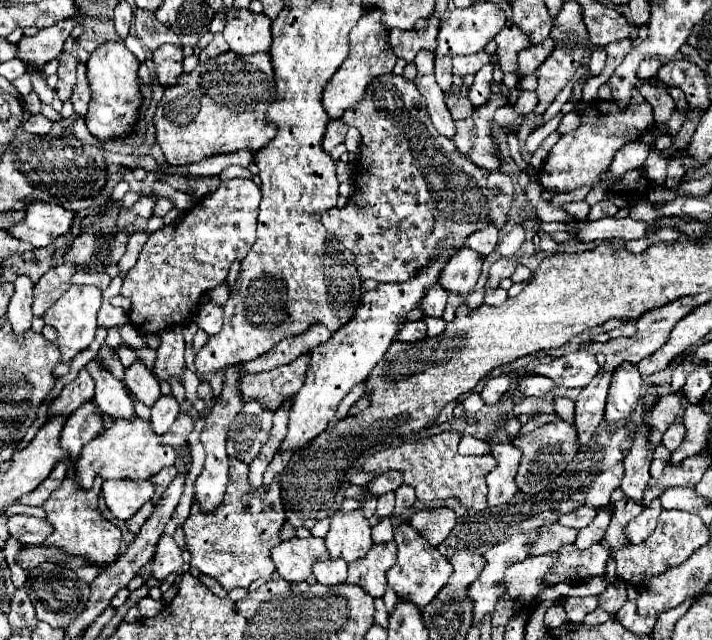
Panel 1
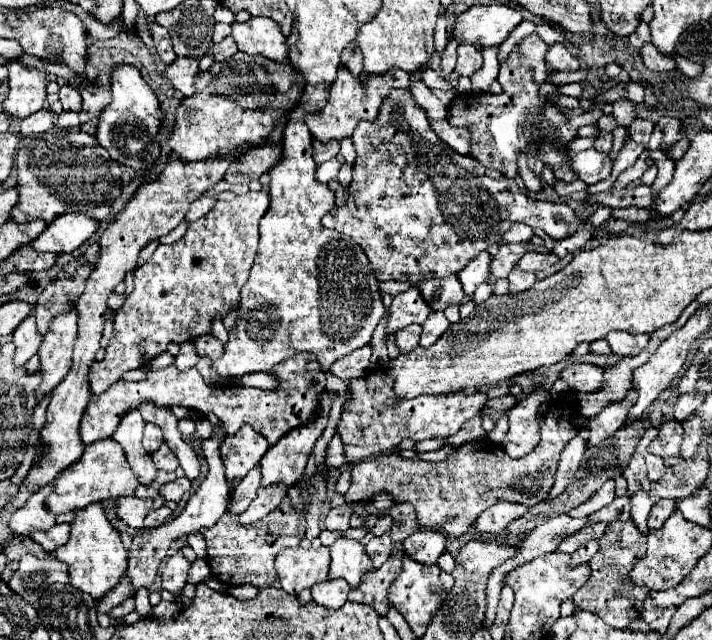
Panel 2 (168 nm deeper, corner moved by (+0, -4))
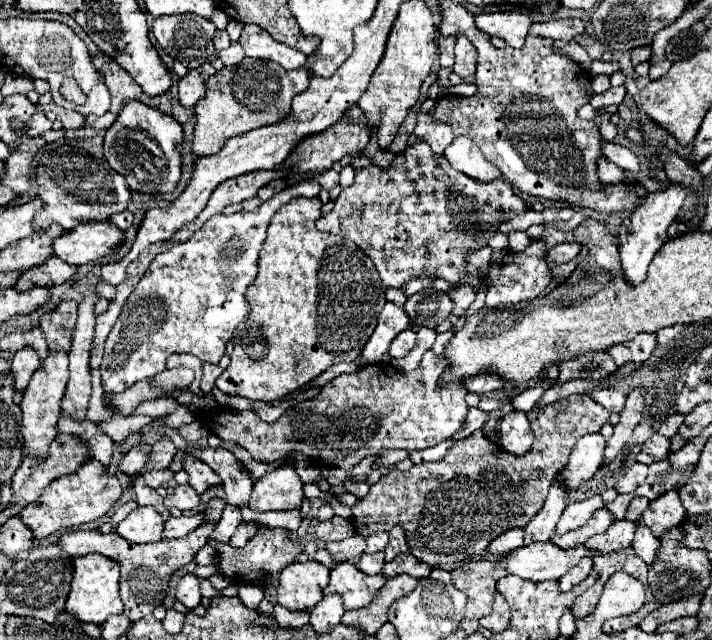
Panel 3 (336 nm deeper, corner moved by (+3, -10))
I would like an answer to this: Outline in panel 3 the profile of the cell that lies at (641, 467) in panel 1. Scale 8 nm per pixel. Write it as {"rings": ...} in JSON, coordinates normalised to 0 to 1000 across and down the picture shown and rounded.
{"rings":[[[899,811],[899,823],[896,823],[896,830],[893,830],[890,852],[888,852],[890,864],[893,864],[899,873],[904,873],[910,886],[916,886],[916,880],[921,877],[921,861],[924,861],[924,855],[927,855],[927,842],[919,839],[919,836],[910,830],[910,823],[904,823],[904,817],[902,817],[902,811]]]}

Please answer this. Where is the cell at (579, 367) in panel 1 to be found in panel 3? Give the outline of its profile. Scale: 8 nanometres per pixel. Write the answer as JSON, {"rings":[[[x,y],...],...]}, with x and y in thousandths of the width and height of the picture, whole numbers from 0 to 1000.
{"rings":[[[840,608],[840,611],[831,611],[829,620],[837,623],[843,633],[848,633],[860,645],[871,645],[876,639],[876,627],[879,627],[879,617],[865,608]]]}

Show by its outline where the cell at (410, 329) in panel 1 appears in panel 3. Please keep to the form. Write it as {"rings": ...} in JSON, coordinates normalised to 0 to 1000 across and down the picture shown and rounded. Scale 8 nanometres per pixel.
{"rings":[[[570,514],[570,517],[565,517],[562,523],[556,523],[556,530],[548,536],[545,552],[548,552],[551,558],[567,558],[567,555],[581,542],[581,533],[584,533],[581,514]]]}

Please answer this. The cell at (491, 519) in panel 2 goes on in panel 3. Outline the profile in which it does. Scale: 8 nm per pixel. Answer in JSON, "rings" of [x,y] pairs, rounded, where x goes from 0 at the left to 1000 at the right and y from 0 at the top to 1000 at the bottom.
{"rings":[[[716,827],[711,833],[705,833],[702,839],[697,839],[688,852],[685,852],[685,861],[691,867],[713,867],[725,858],[730,858],[736,852],[736,830],[733,827]]]}

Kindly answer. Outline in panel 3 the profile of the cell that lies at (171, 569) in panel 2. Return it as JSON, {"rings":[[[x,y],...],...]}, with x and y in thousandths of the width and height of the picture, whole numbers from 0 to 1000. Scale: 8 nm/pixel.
{"rings":[[[258,898],[253,905],[253,911],[250,911],[247,933],[264,952],[275,952],[281,945],[281,939],[284,939],[284,930],[281,930],[281,905],[272,902],[272,898]]]}

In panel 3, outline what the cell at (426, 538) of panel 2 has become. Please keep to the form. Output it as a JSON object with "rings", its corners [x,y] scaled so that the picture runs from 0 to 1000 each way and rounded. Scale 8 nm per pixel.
{"rings":[[[562,867],[551,880],[542,880],[539,892],[537,892],[539,905],[551,905],[551,902],[556,902],[562,895],[570,895],[570,898],[584,902],[584,905],[596,905],[596,902],[604,902],[604,886],[590,880],[579,867]]]}

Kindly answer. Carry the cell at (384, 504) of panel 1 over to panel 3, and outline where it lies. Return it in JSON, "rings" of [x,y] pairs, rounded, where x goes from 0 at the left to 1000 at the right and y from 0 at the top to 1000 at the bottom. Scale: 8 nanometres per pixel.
{"rings":[[[525,833],[514,842],[514,864],[531,864],[539,861],[542,848],[545,848],[545,833]]]}

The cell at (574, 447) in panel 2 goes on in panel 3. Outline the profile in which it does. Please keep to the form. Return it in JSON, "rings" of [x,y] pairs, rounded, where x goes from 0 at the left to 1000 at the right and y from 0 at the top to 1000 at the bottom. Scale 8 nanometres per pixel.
{"rings":[[[781,748],[772,770],[770,770],[770,780],[767,780],[764,792],[736,823],[736,833],[739,833],[736,836],[736,852],[753,848],[753,845],[772,845],[792,792],[795,792],[795,767],[789,761],[789,752]]]}

